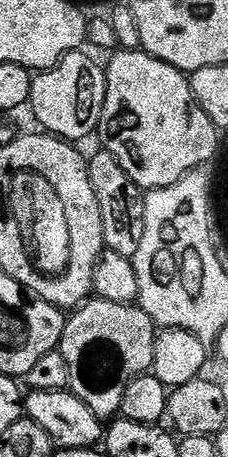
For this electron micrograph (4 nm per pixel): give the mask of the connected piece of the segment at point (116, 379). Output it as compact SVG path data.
M90 298L65 320L59 350L67 361L67 389L102 421L120 416L127 385L153 366L158 334L152 317L140 305Z

